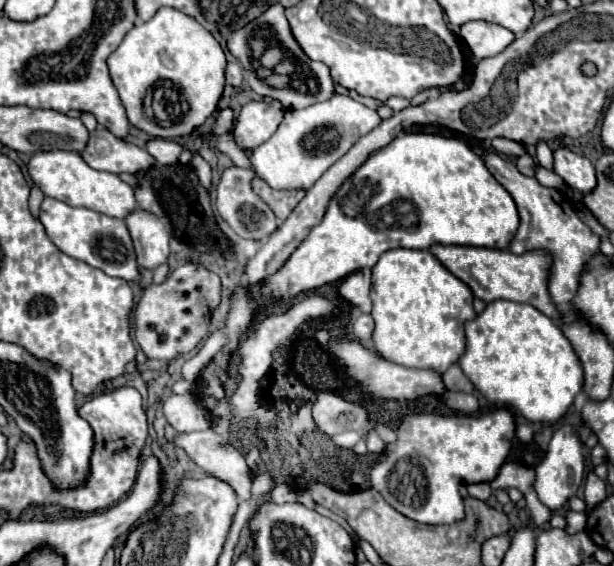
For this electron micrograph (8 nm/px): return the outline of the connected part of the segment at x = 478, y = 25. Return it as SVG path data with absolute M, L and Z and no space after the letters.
M488 21L464 23L460 37L464 39L464 43L468 45L468 49L472 51L472 55L476 59L498 55L514 41L512 31L508 31L496 23L488 23Z

